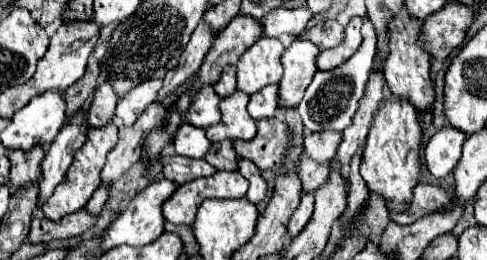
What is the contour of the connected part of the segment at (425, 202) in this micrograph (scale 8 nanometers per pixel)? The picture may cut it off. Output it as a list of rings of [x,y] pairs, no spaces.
[[[420,183],[414,187],[414,195],[410,201],[410,207],[402,213],[390,211],[390,221],[398,223],[398,225],[410,225],[412,221],[424,217],[424,213],[434,213],[436,209],[444,209],[444,205],[448,205],[450,201],[450,193],[446,193],[442,187],[438,185],[430,185],[430,183]]]

